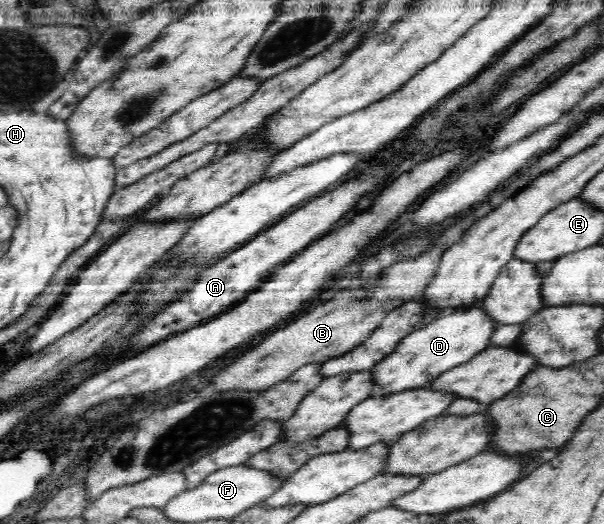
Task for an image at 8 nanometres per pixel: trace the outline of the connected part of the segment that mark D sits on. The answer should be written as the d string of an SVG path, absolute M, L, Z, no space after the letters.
M480 305L468 306L468 309L448 309L428 325L412 330L408 337L401 339L392 353L371 367L369 373L374 393L391 395L408 389L428 388L433 378L444 373L444 370L467 362L490 347L489 342L496 327L498 324L485 315Z

